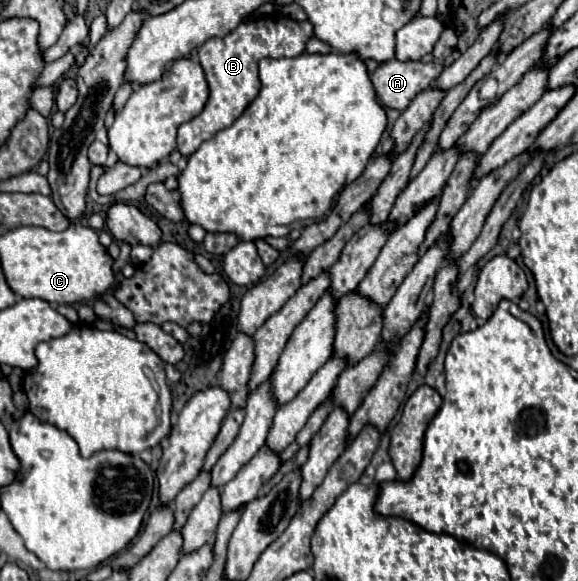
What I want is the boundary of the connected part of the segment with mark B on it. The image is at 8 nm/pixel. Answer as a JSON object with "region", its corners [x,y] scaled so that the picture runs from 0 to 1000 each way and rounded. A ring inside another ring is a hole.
{"region":[[[476,28],[458,34],[431,34],[417,38],[403,55],[396,55],[386,69],[365,65],[344,83],[344,107],[355,124],[362,145],[362,172],[348,196],[334,207],[310,217],[306,227],[306,255],[317,269],[334,265],[355,241],[365,241],[379,224],[400,217],[417,193],[438,176],[448,162],[448,120],[445,110],[455,100],[510,100],[528,90],[528,76],[542,65],[542,45],[528,38],[503,34],[497,28]]]}

